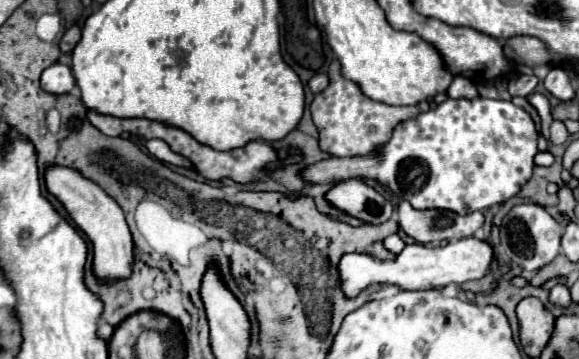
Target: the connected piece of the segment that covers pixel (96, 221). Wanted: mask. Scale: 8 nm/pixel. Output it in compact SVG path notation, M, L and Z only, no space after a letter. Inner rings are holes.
M50 166L46 170L46 186L48 190L64 204L72 220L86 232L90 242L94 244L94 274L100 282L104 278L128 278L132 272L132 258L134 258L134 242L124 220L124 212L114 198L108 198L100 186L80 178L76 170L68 170L64 166Z

